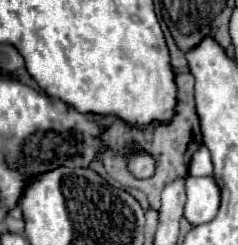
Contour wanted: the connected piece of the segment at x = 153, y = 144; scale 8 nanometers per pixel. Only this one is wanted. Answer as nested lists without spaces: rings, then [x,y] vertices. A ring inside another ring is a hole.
[[[177,98],[175,116],[167,124],[151,122],[145,128],[139,128],[135,124],[123,122],[117,116],[109,116],[107,120],[103,120],[103,126],[107,126],[107,134],[103,134],[103,142],[107,142],[107,152],[103,154],[101,162],[103,162],[105,170],[107,170],[107,174],[113,180],[117,180],[123,188],[139,188],[139,190],[143,190],[147,194],[149,204],[151,204],[153,210],[159,210],[163,188],[169,182],[173,182],[175,178],[187,174],[191,156],[199,150],[199,146],[203,142],[201,140],[201,130],[199,130],[199,118],[197,118],[197,112],[195,112],[195,104],[191,104],[189,98]],[[123,142],[139,142],[139,146],[143,146],[143,150],[147,150],[149,154],[155,154],[157,168],[155,168],[155,176],[153,178],[137,180],[135,176],[129,176],[127,166],[123,166],[123,158],[115,158],[115,154],[111,154],[111,146],[123,146]]]

